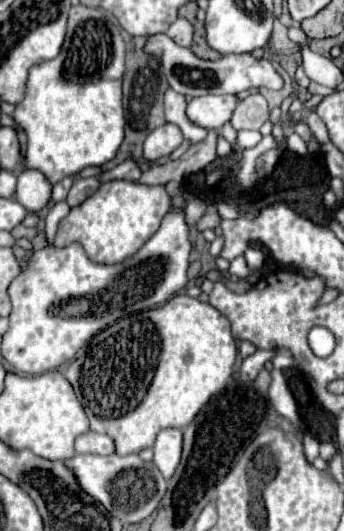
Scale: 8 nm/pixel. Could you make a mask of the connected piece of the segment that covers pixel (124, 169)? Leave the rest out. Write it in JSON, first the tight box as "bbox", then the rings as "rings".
{"bbox":[101,159,141,181],"rings":[[[127,159],[121,165],[117,165],[113,171],[107,171],[105,175],[101,175],[101,181],[109,181],[109,179],[139,179],[139,177],[141,177],[139,163],[135,159]]]}

